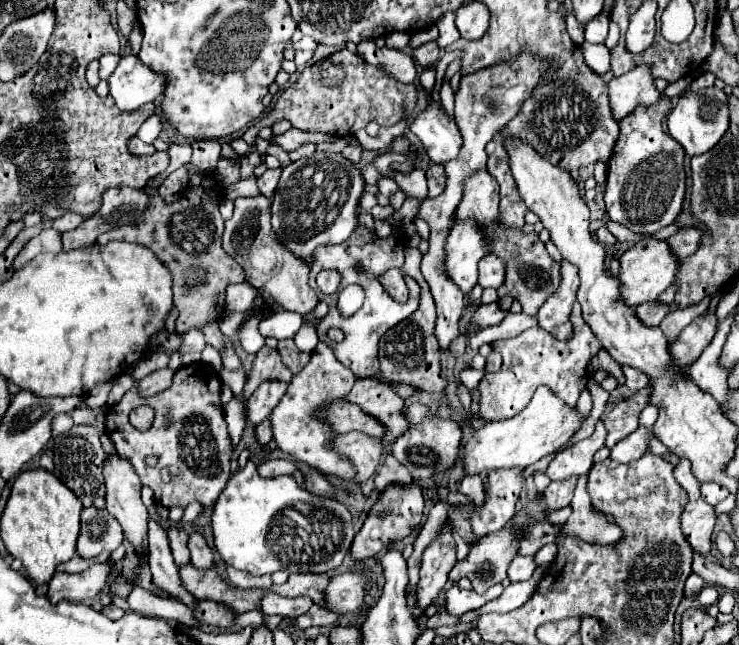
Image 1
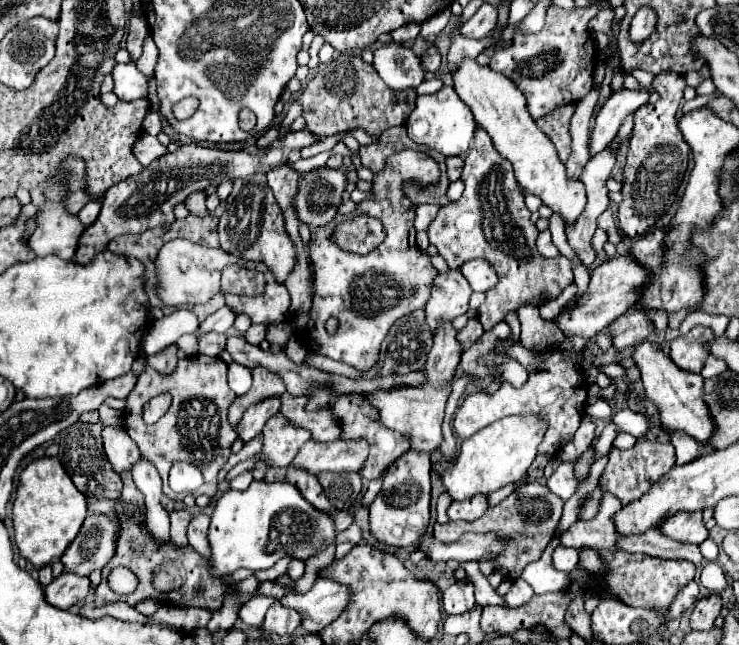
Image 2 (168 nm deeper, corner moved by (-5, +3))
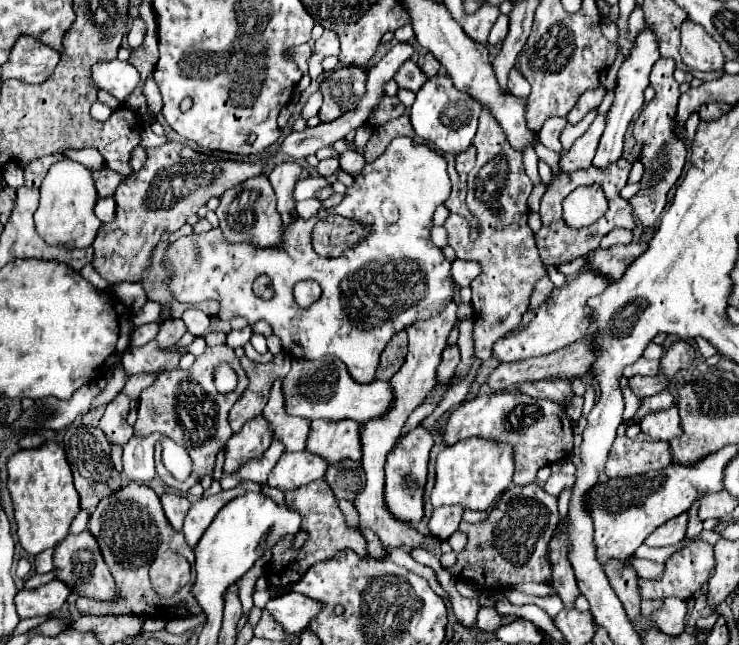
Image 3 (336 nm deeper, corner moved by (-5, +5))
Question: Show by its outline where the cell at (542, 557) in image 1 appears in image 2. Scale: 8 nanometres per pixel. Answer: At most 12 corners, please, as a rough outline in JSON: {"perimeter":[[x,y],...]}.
{"perimeter":[[604,494],[590,522],[576,522],[560,544],[572,548],[614,546],[612,516],[620,500]]}

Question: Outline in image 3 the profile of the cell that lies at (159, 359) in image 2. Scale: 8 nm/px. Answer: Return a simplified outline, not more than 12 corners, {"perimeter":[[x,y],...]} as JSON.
{"perimeter":[[168,318],[156,336],[160,348],[176,346],[186,332],[180,318]]}

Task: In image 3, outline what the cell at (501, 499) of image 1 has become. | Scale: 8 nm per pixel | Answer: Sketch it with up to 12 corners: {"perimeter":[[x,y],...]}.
{"perimeter":[[462,506],[434,508],[428,530],[448,540],[458,530]]}

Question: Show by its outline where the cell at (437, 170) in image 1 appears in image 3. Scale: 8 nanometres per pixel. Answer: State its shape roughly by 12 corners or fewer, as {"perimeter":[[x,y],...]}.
{"perimeter":[[474,146],[456,156],[456,170],[468,174],[474,168]]}

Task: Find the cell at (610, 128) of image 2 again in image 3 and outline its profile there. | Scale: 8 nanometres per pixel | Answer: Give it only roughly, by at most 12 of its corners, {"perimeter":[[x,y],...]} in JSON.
{"perimeter":[[596,116],[586,134],[560,156],[562,172],[592,166],[606,116]]}

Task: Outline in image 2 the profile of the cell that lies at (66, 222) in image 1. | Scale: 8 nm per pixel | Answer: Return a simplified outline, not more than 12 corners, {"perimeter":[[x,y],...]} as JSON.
{"perimeter":[[88,202],[76,216],[84,226],[90,226],[98,212],[100,202]]}

